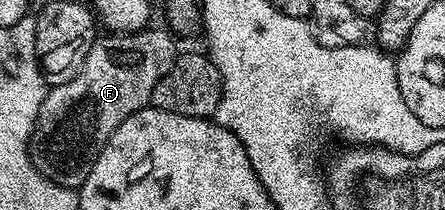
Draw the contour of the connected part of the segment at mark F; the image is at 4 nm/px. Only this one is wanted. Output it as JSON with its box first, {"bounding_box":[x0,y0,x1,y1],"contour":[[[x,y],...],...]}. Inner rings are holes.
{"bounding_box":[28,27,174,190],"contour":[[[149,27],[139,29],[136,33],[104,36],[101,36],[90,47],[74,79],[61,85],[51,86],[45,92],[44,102],[36,116],[32,142],[28,144],[28,153],[32,156],[36,170],[46,179],[67,189],[79,190],[94,159],[99,155],[102,146],[110,139],[110,135],[130,114],[137,113],[151,102],[154,83],[162,75],[166,75],[166,71],[172,66],[174,60],[174,52],[172,53],[174,37],[167,28]]]}

